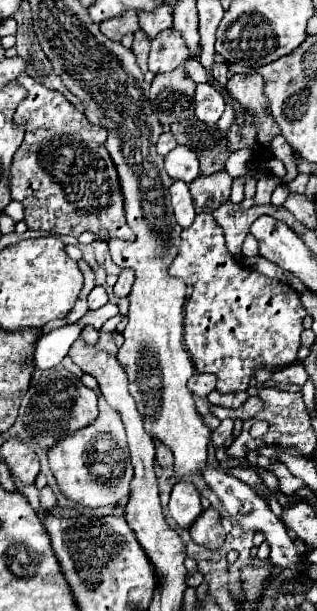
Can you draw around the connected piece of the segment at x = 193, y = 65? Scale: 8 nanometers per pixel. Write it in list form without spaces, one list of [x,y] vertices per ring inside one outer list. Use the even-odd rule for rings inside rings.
[[[189,58],[189,60],[185,62],[185,70],[189,72],[189,76],[191,76],[197,84],[201,84],[201,82],[209,82],[209,74],[207,74],[205,68],[203,68],[197,60],[193,60],[193,58]]]

